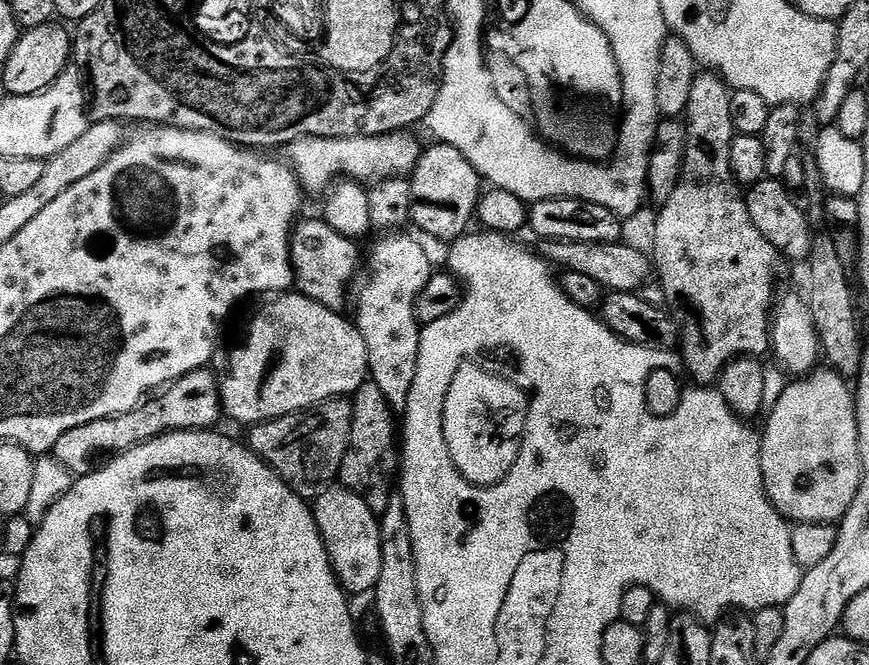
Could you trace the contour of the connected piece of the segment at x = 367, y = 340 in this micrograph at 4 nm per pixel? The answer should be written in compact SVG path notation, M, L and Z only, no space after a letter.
M384 234L380 241L366 252L366 268L368 273L364 276L364 285L356 296L356 316L354 323L364 339L364 349L368 355L368 375L371 383L382 390L382 394L388 400L388 405L394 410L403 409L406 397L409 394L410 386L416 369L416 358L418 346L420 345L421 325L416 323L414 314L414 302L426 286L428 279L434 275L432 260L428 252L416 240L411 240L404 234Z

